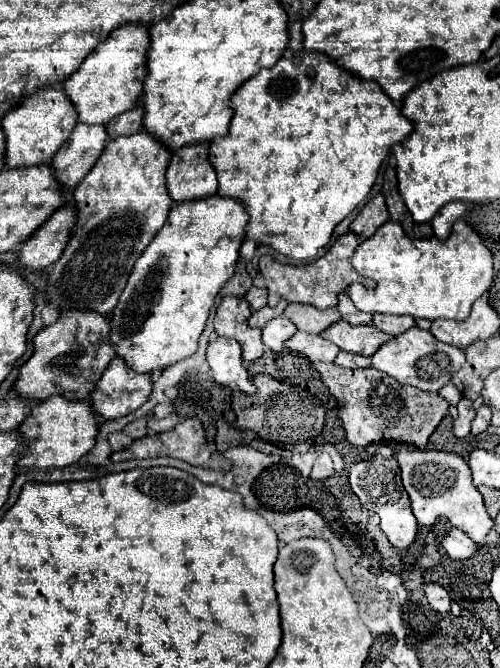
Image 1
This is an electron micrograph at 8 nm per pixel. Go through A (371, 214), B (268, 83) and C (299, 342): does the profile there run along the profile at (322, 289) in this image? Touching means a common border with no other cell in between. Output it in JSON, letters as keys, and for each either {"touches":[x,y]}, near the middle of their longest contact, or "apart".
{"A":{"touches":[355,234]},"B":{"touches":[313,259]},"C":"apart"}

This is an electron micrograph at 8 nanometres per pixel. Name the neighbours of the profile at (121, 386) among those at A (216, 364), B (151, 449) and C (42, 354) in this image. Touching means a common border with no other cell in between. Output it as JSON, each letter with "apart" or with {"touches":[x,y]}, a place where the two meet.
{"A":"apart","B":"apart","C":{"touches":[100,376]}}

